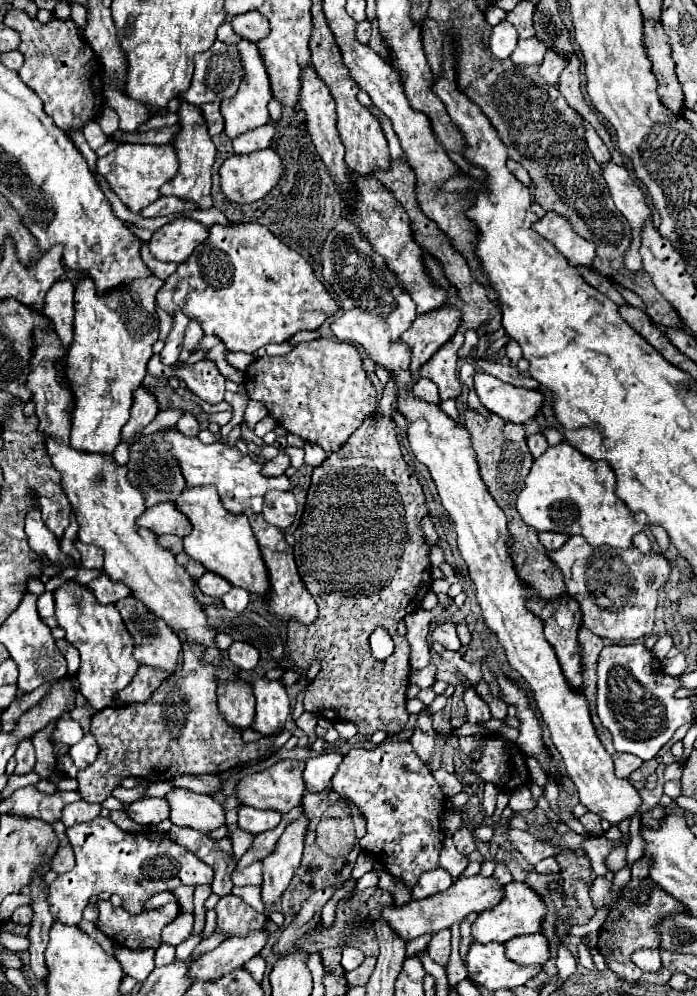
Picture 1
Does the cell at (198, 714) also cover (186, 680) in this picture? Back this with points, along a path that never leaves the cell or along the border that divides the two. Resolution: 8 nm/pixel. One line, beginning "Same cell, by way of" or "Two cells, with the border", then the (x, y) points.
Same cell, by way of (203, 697)

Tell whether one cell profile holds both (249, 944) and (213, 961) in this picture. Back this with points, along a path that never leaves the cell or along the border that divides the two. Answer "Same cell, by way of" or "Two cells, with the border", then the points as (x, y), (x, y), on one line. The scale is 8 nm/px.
Same cell, by way of (231, 948)

